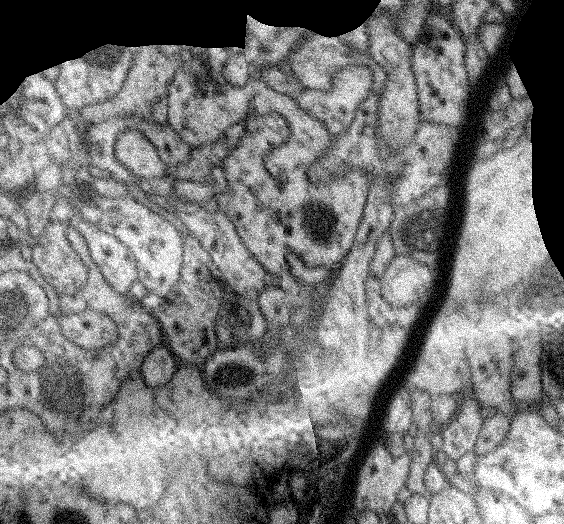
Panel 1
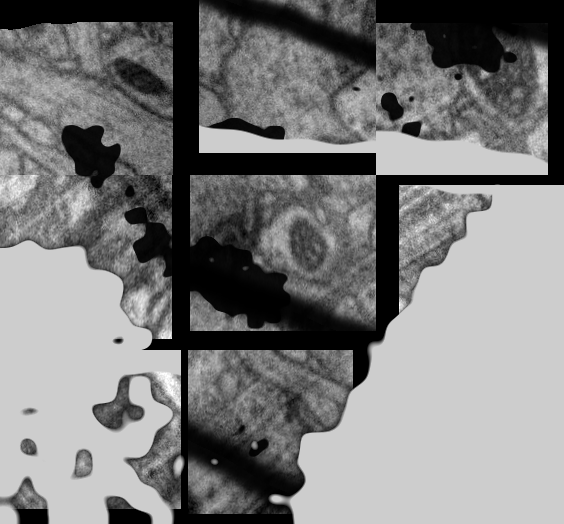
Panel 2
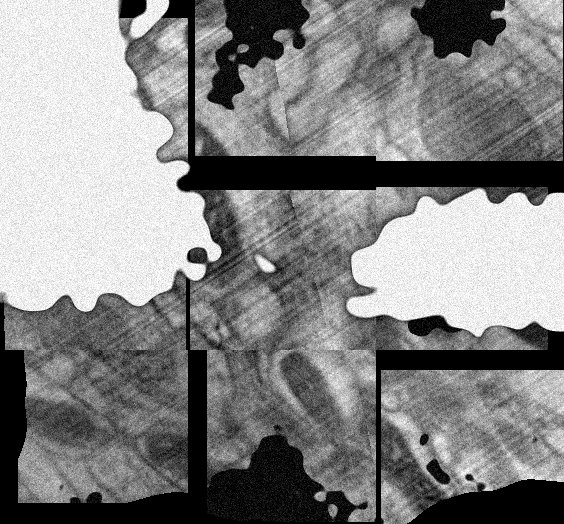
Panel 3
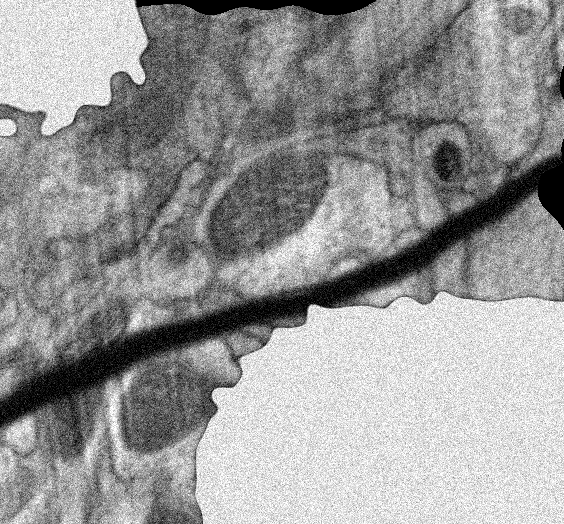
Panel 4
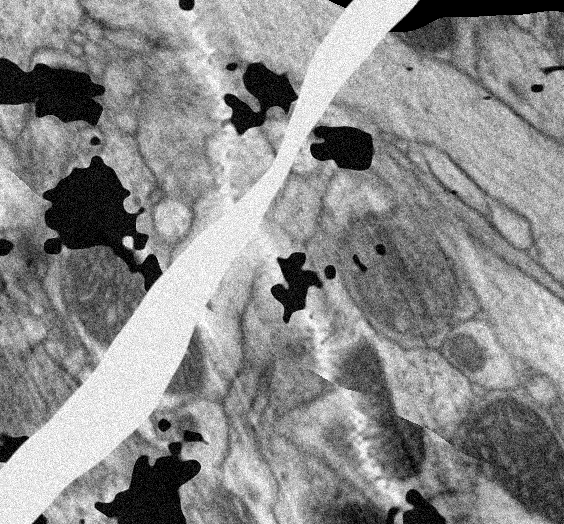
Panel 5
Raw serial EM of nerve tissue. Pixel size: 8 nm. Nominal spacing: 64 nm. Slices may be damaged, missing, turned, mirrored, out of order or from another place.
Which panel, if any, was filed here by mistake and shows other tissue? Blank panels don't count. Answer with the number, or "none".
1

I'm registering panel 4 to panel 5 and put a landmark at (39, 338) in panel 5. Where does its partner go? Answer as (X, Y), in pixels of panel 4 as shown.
(200, 154)

